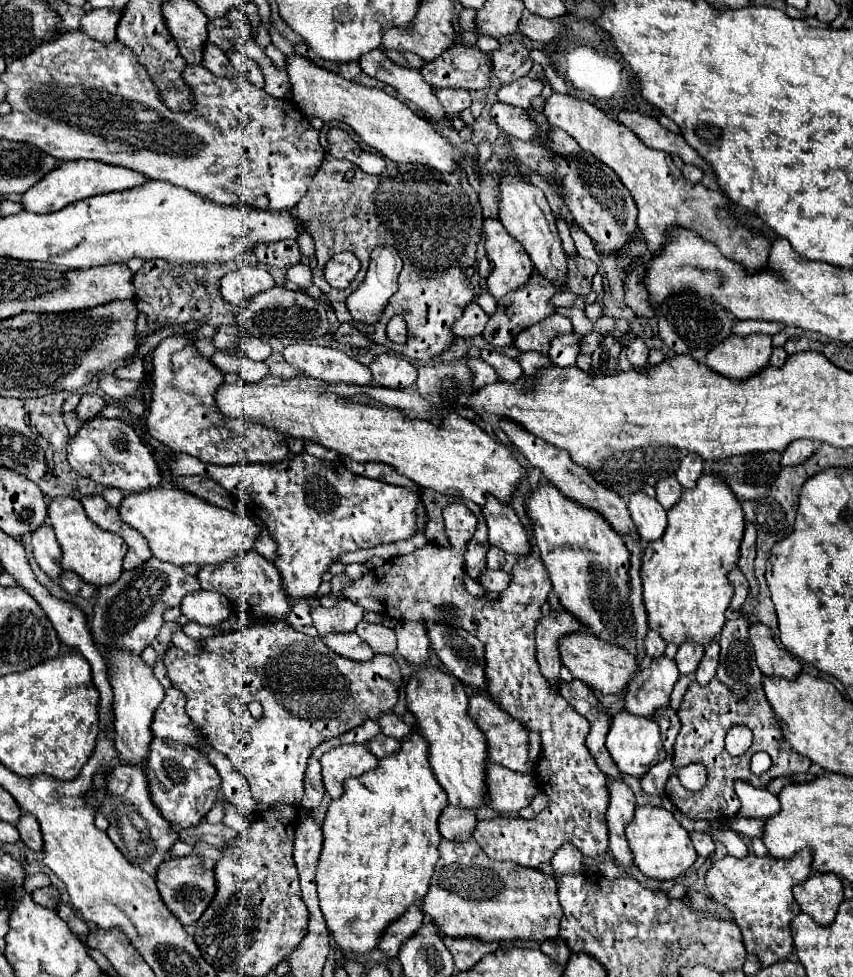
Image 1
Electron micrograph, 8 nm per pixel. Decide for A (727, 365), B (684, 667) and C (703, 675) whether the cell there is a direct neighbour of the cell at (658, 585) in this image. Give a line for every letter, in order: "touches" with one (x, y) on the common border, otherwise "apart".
A: apart
B: touches (692, 644)
C: touches (710, 643)

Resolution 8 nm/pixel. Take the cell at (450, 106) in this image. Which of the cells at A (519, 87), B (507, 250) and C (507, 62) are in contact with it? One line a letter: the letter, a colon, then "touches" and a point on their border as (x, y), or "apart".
A: apart
B: apart
C: apart

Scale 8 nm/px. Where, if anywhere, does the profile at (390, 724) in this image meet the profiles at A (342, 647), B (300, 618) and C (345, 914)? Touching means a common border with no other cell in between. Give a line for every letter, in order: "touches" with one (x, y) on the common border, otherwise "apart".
A: apart
B: apart
C: touches (408, 736)

